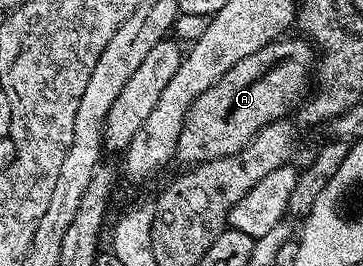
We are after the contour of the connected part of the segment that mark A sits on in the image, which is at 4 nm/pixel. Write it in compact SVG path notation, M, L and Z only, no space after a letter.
M281 38L262 46L250 58L242 58L206 94L198 94L186 114L186 120L182 122L182 132L178 134L175 159L181 160L184 166L205 164L211 160L217 160L220 156L233 156L242 151L249 142L258 134L260 128L273 124L276 120L285 119L292 107L299 105L309 95L314 84L314 69L318 64L318 52L307 39L288 40Z

